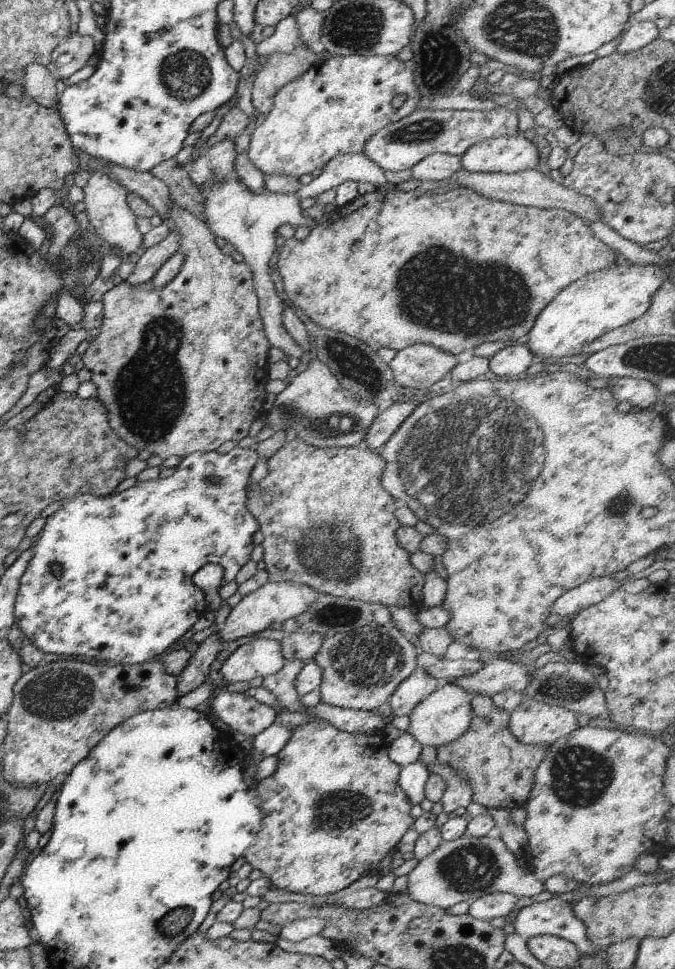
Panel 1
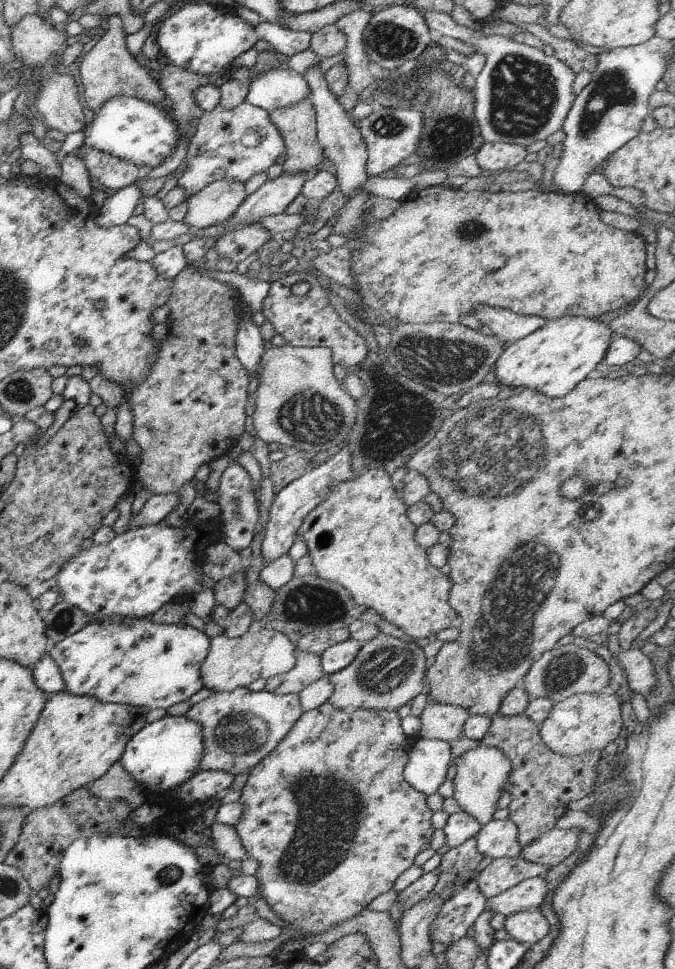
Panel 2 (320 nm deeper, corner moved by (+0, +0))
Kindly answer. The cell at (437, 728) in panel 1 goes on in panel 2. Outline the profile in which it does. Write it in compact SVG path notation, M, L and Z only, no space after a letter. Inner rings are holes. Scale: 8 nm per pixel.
M481 742L475 748L462 752L455 758L455 776L453 777L455 800L462 812L469 814L479 822L480 826L491 821L491 816L497 810L499 794L503 794L503 784L508 782L511 763L493 746L484 746Z

